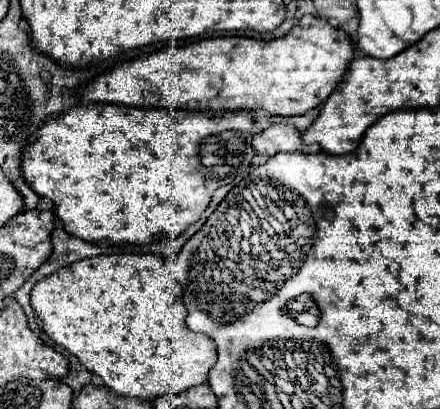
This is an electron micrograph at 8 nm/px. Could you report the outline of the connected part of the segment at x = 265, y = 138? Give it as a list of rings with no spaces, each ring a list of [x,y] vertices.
[[[287,123],[271,125],[263,133],[253,137],[253,147],[259,151],[259,155],[273,157],[281,151],[303,151],[303,153],[319,153],[319,145],[305,145],[301,139],[301,133]]]

